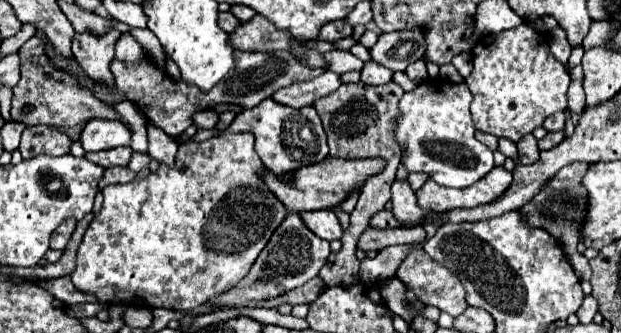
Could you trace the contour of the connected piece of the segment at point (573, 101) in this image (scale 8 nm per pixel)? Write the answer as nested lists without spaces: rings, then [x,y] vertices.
[[[582,66],[568,68],[570,72],[570,88],[568,88],[568,108],[574,114],[582,114],[584,110],[584,90],[582,90]]]

